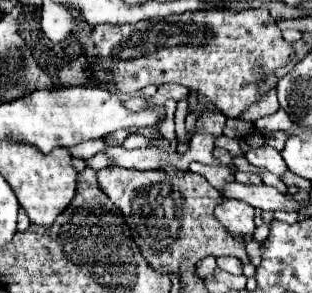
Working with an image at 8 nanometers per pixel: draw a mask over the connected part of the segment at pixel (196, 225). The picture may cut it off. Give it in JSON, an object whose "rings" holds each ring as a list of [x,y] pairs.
{"rings":[[[105,167],[97,171],[101,191],[121,209],[135,243],[149,265],[163,273],[179,273],[179,259],[187,255],[193,263],[207,255],[235,256],[243,264],[250,263],[245,245],[235,241],[215,219],[213,209],[223,201],[221,193],[207,183],[203,175],[187,171],[185,175],[169,175],[165,171],[133,171],[123,167]]]}

